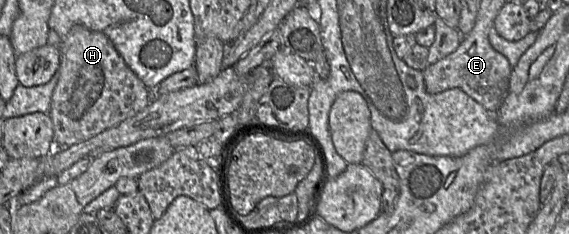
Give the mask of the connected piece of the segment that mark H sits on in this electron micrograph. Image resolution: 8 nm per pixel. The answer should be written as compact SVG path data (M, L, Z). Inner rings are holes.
M76 24L71 28L65 39L62 40L60 45L60 50L61 50L61 64L59 67L60 75L52 94L51 108L49 112L54 126L55 149L57 147L70 147L76 143L90 139L93 136L103 132L104 130L109 129L130 117L133 117L134 115L145 109L148 106L148 104L151 102L154 91L148 89L145 86L145 84L137 77L137 75L130 69L130 67L126 64L122 56L116 50L111 40L104 33L91 30L82 24Z

